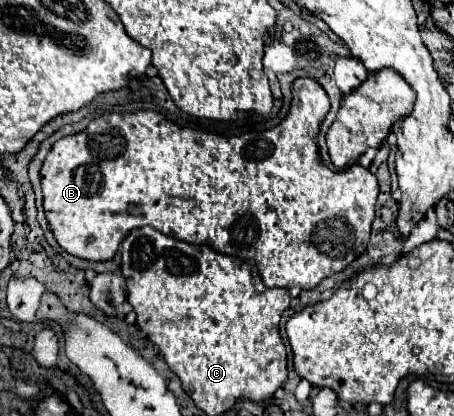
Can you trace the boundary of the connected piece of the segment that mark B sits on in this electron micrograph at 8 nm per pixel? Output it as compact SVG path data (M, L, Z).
M300 77L292 83L292 105L290 105L286 119L280 125L276 125L274 129L268 129L268 131L232 135L228 139L222 135L206 133L206 131L192 131L192 129L176 127L170 121L162 119L162 115L156 111L138 111L138 113L128 113L128 115L110 113L110 115L98 117L82 133L58 139L52 145L48 157L42 165L40 175L42 175L42 191L44 191L44 211L46 211L50 229L54 233L54 239L70 255L76 255L76 257L82 257L88 261L108 261L116 255L116 251L128 231L150 225L156 231L162 231L164 235L170 235L174 239L180 239L180 241L186 241L192 245L208 245L208 247L216 249L218 253L256 261L260 277L266 287L314 289L322 279L342 271L344 267L348 267L356 257L360 257L366 251L366 245L370 239L370 225L372 225L374 213L376 213L376 197L378 197L378 181L366 167L356 163L356 165L350 165L348 169L332 171L320 159L318 145L314 143L314 139L316 139L320 123L324 121L328 111L330 111L330 101L328 101L324 87L316 79Z

